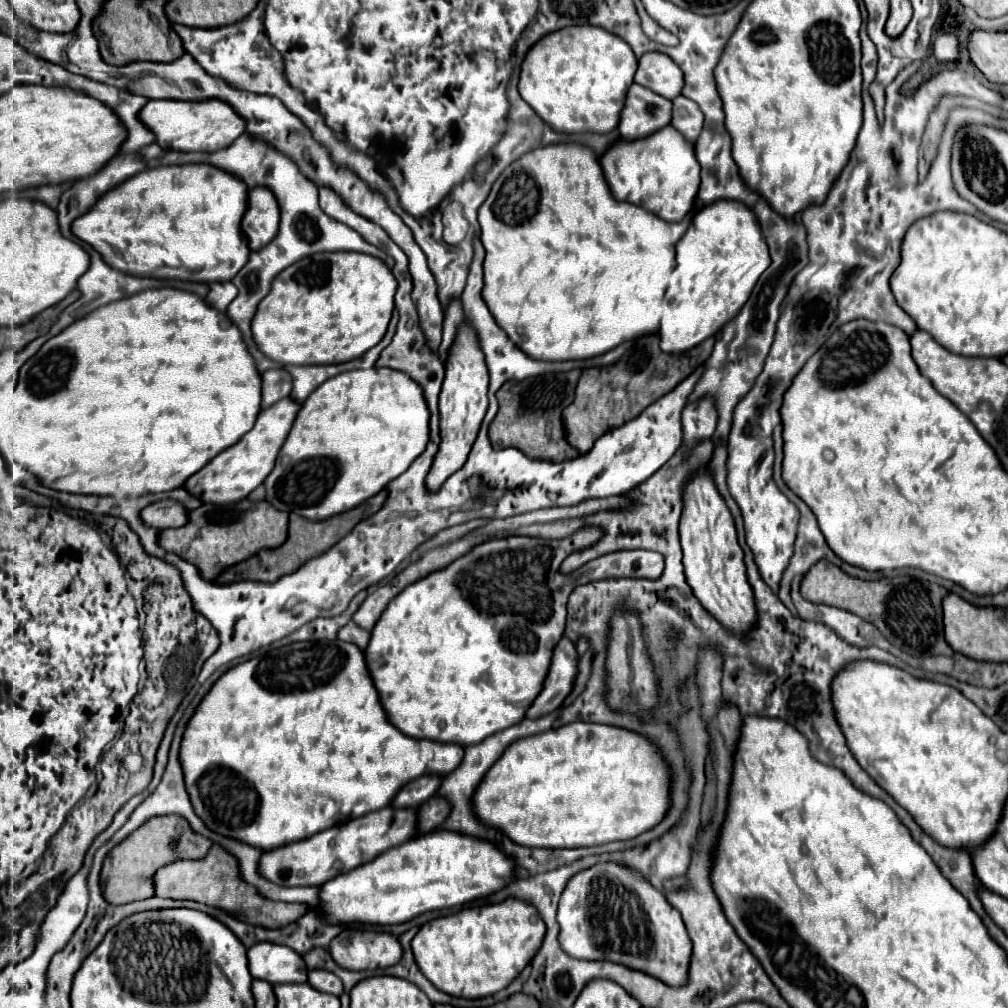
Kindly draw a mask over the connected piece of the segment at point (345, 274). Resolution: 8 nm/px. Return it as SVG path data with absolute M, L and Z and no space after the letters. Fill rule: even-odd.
M355 251L317 253L287 267L273 281L269 295L259 303L259 309L253 317L253 339L267 357L281 365L323 365L357 359L383 339L393 313L395 289L397 281L391 269L373 255Z

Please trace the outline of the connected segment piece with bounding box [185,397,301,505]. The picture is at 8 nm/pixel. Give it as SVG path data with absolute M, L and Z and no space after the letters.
M285 397L285 401L277 401L277 405L263 409L259 413L253 429L249 433L245 433L241 437L241 441L237 441L233 447L221 451L215 459L211 459L201 471L191 475L185 483L185 489L191 495L195 495L197 499L201 499L203 503L223 505L223 503L237 503L237 501L245 499L273 471L277 453L283 447L283 443L291 431L291 425L299 413L299 407L301 405L297 405L297 401L293 401L291 397Z

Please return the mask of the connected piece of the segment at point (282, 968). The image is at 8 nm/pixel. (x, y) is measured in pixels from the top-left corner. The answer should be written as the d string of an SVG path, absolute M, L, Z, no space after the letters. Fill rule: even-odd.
M261 943L247 949L249 971L255 979L269 981L271 985L279 983L305 983L307 965L299 953L285 945Z

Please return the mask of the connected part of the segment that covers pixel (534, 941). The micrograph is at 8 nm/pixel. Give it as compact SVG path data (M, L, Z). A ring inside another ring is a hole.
M507 897L501 903L469 907L455 915L439 917L425 923L415 935L411 947L419 969L439 991L465 999L479 999L505 989L531 963L537 949L541 947L543 937L545 937L545 923L539 911L529 901Z

